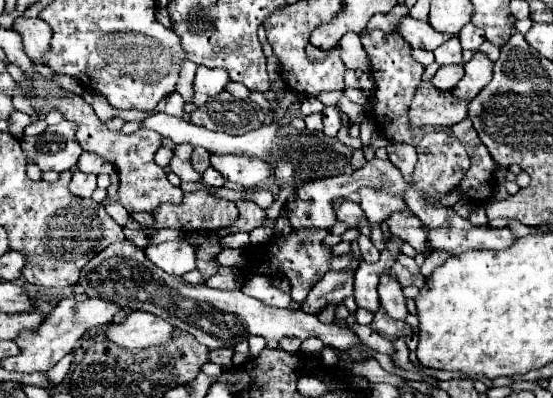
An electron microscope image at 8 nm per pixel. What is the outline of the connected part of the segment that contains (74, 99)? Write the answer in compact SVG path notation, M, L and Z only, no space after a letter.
M29 83L29 91L31 91L31 103L33 107L39 109L39 113L47 113L51 109L59 109L65 119L73 121L79 125L77 129L77 141L79 145L89 151L95 153L107 161L111 161L119 173L119 199L121 205L129 211L129 213L153 213L155 207L163 205L163 203L181 203L183 201L183 191L179 187L173 187L165 175L165 171L155 163L155 153L161 147L161 135L155 135L155 131L149 129L139 129L131 135L123 135L119 131L109 131L99 117L95 115L95 111L91 109L91 105L87 105L81 97L77 95L65 95L65 97L51 97L51 99L37 99L33 93L33 87Z

